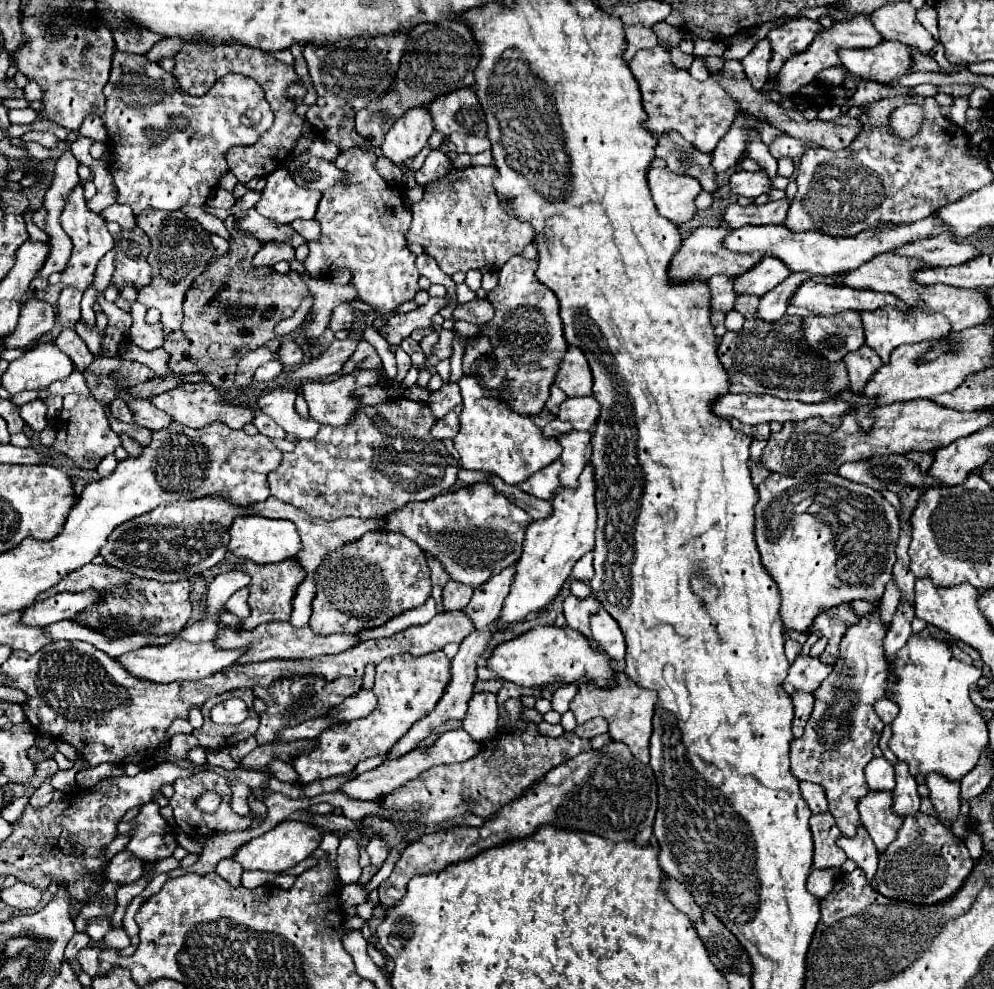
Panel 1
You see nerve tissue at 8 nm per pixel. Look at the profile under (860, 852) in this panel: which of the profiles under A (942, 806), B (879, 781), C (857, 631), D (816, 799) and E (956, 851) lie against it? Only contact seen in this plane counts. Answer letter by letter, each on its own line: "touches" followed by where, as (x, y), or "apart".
A: apart
B: apart
C: touches (851, 835)
D: apart
E: touches (876, 868)

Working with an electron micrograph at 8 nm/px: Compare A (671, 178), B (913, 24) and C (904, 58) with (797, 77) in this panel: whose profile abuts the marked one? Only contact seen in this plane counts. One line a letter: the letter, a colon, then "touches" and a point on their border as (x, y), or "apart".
A: apart
B: touches (876, 27)
C: touches (855, 48)

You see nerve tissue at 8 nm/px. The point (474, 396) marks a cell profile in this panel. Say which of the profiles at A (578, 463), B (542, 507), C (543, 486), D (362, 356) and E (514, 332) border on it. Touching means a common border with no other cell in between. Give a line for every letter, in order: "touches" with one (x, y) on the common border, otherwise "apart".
A: touches (561, 448)
B: touches (503, 481)
C: touches (537, 472)
D: apart
E: touches (512, 408)

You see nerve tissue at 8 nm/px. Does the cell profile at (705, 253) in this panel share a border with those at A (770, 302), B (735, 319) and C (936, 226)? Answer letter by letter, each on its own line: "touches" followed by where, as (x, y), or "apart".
A: apart
B: apart
C: touches (740, 251)

